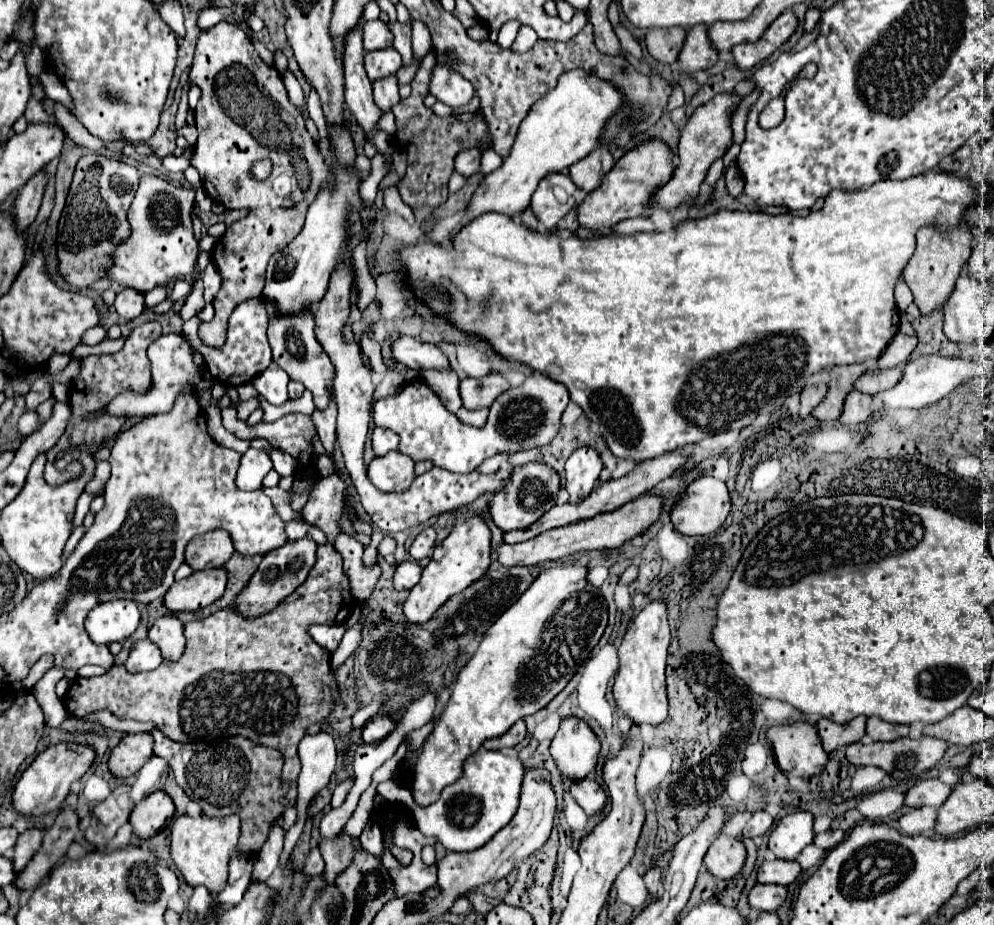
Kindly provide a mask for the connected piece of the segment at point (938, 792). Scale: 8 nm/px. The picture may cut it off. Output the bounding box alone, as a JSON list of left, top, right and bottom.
[905,779,951,807]

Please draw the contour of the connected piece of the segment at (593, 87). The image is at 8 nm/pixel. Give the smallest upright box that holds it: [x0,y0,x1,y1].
[453,69,623,235]

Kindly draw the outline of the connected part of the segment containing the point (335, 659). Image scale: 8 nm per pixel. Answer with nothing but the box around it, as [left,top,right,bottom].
[331,620,362,669]

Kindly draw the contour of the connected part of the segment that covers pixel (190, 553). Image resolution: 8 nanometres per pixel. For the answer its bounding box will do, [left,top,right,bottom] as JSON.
[185,529,235,571]

